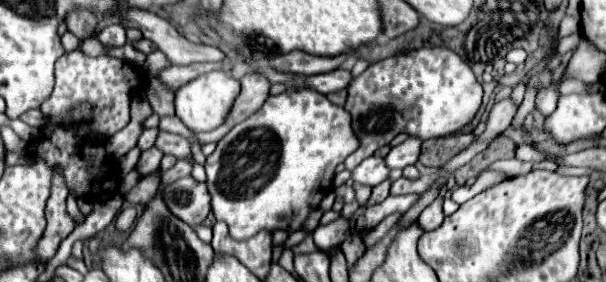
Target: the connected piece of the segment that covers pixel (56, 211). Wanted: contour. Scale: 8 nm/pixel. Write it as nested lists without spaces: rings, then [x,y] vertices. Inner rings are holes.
[[[60,175],[54,177],[52,183],[52,195],[48,199],[46,215],[48,215],[48,227],[44,231],[44,237],[40,239],[36,247],[36,257],[40,261],[48,261],[54,257],[58,245],[74,231],[76,223],[66,211],[66,199],[68,199],[68,189],[64,185],[64,179]]]

